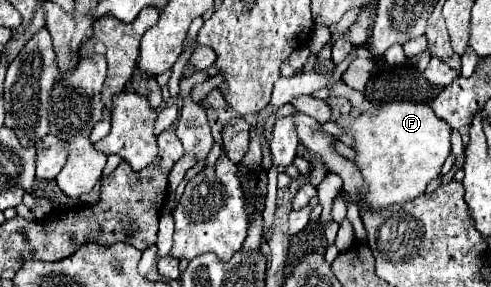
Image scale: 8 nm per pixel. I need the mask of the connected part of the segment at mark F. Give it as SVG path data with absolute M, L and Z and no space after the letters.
M387 103L375 113L363 113L359 117L343 115L339 125L347 127L357 151L355 165L365 177L367 187L363 199L343 193L345 201L353 201L359 207L365 203L369 209L385 209L393 203L405 203L425 193L425 187L439 177L441 165L451 153L451 127L439 119L429 105L423 103Z

